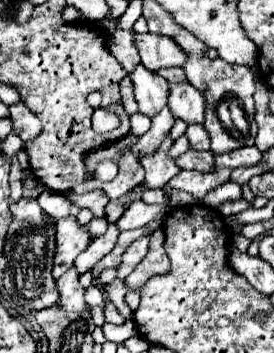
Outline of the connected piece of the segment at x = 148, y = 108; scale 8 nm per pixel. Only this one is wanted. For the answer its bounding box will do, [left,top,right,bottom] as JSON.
[130,65,168,117]

